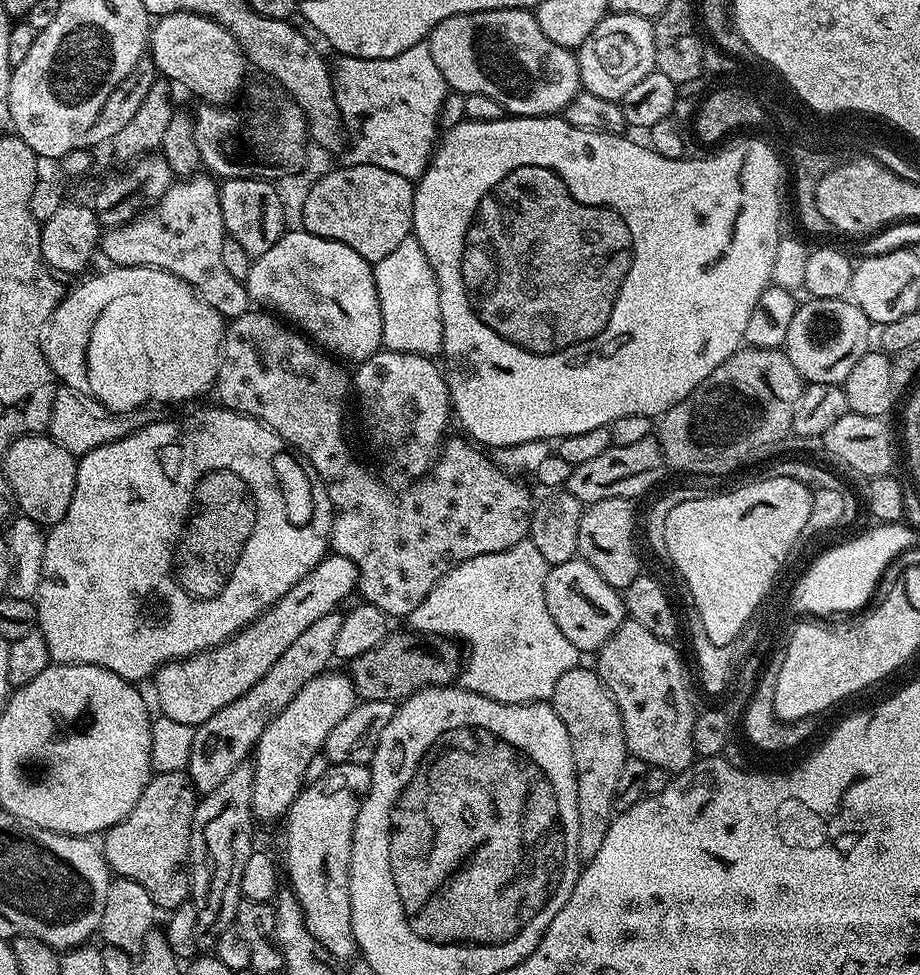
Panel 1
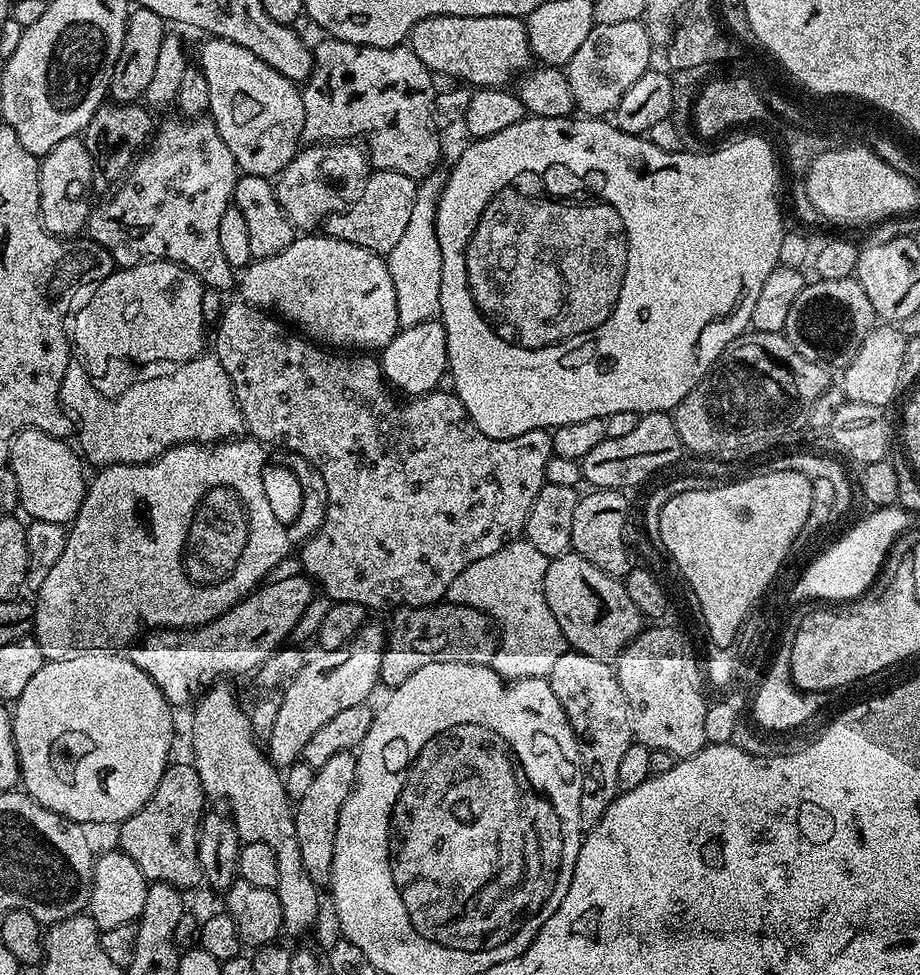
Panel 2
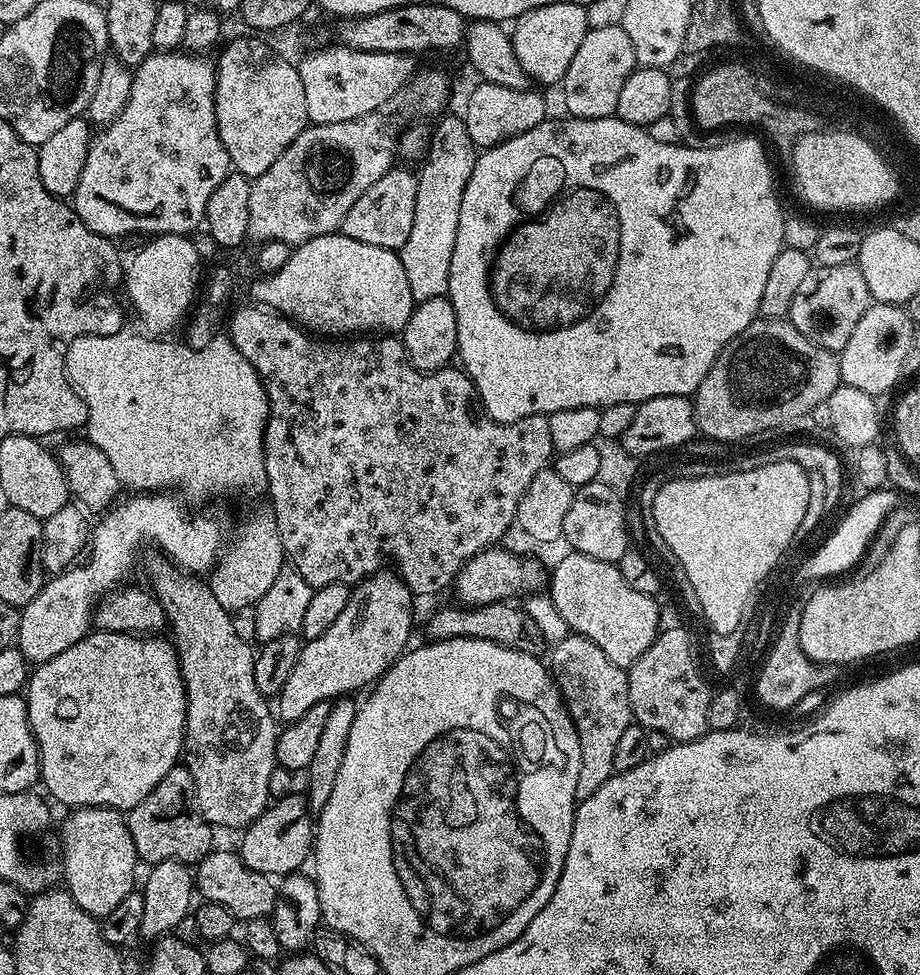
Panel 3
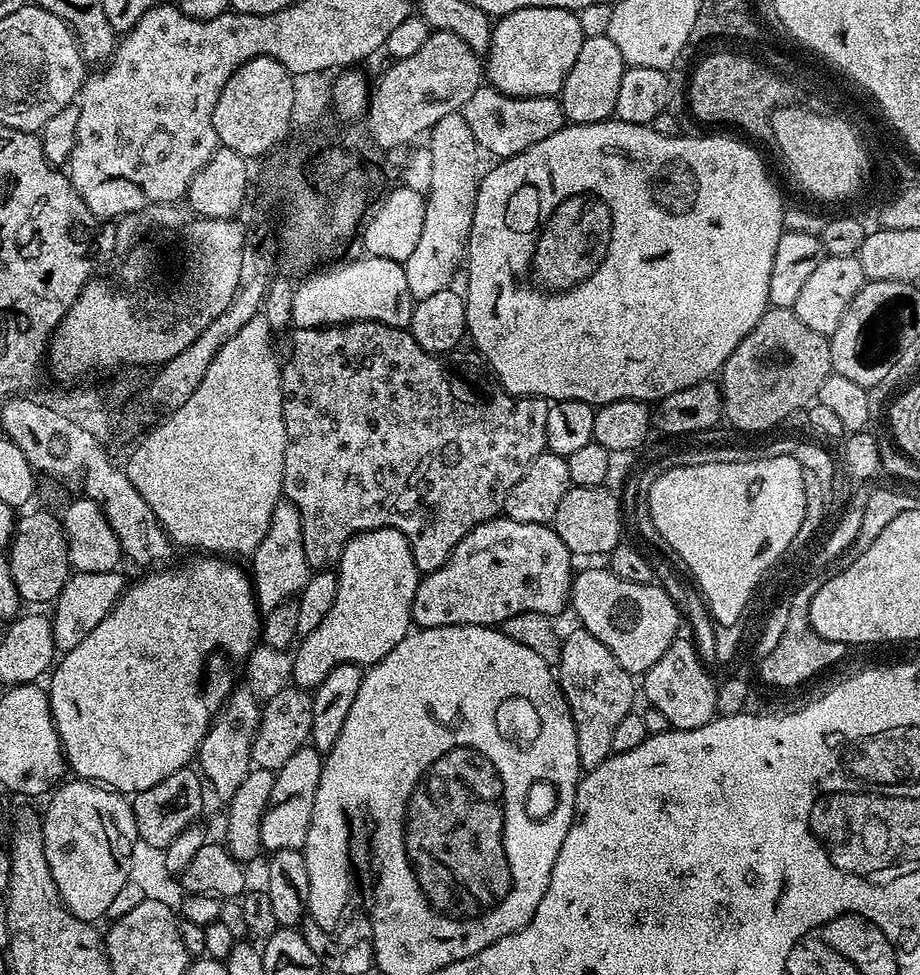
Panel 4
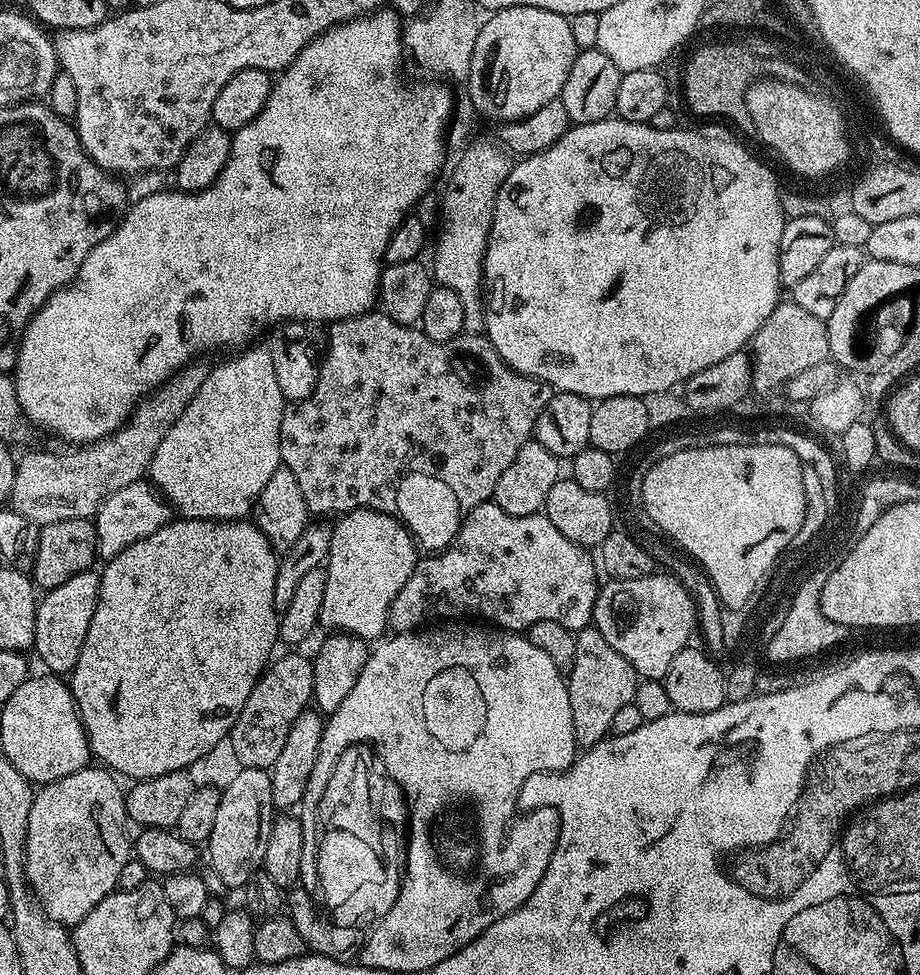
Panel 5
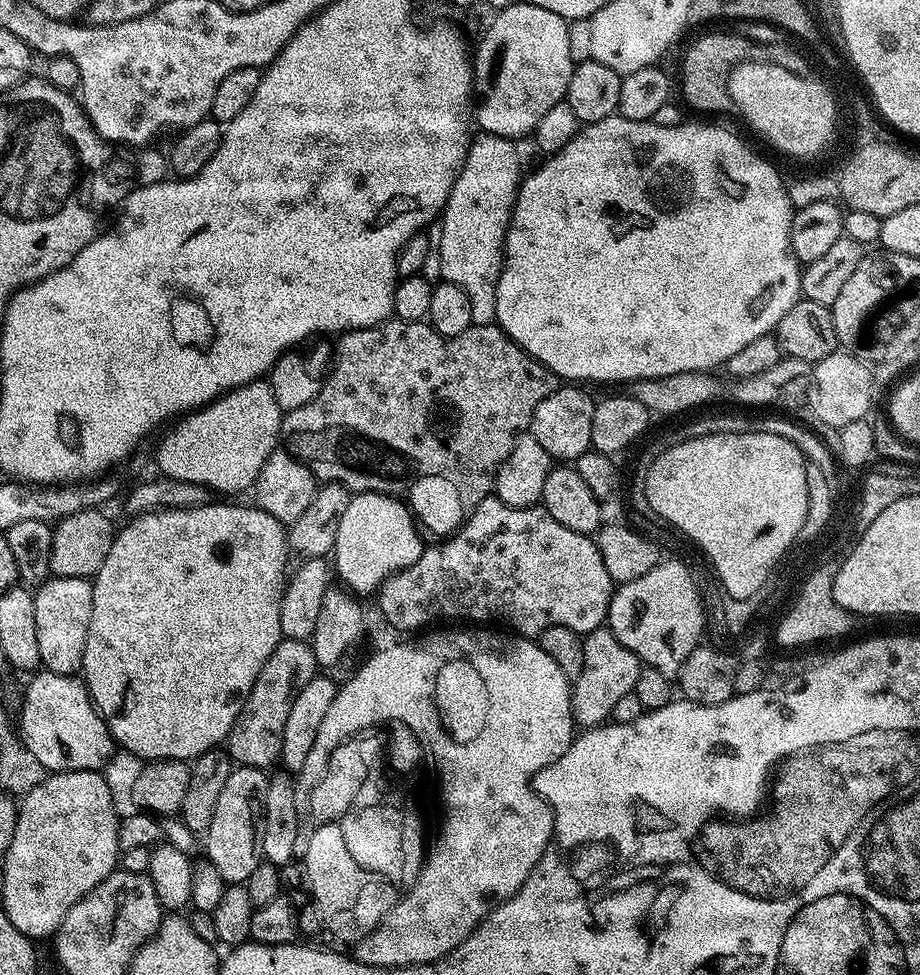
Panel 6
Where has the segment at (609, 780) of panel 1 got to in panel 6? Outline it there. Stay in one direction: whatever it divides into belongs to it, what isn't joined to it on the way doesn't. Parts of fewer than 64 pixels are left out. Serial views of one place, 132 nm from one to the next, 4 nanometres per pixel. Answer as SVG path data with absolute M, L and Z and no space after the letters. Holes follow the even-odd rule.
M601 626L587 633L582 650L582 674L578 674L578 678L570 684L573 721L584 730L599 728L601 724L611 721L614 705L624 695L634 692L641 669L639 658L626 650L626 646L614 638L608 627Z

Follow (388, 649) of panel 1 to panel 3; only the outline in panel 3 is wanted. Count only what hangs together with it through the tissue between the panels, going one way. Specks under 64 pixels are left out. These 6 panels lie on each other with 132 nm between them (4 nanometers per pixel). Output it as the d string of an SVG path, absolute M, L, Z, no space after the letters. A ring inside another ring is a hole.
M499 600L489 604L475 606L455 606L456 608L440 608L428 620L429 641L453 640L455 636L462 638L478 638L486 642L498 642L507 648L522 650L531 656L540 656L546 641L538 622L530 618L527 607L515 608L515 603Z

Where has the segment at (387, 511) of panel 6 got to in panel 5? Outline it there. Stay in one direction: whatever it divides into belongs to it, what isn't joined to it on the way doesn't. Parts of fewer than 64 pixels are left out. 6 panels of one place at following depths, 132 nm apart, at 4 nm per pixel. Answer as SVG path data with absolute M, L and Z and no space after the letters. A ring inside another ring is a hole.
M372 508L343 513L331 525L331 530L326 594L322 597L319 627L333 633L347 632L365 642L379 641L388 628L390 602L406 586L406 578L410 578L416 565L417 545L397 517Z

